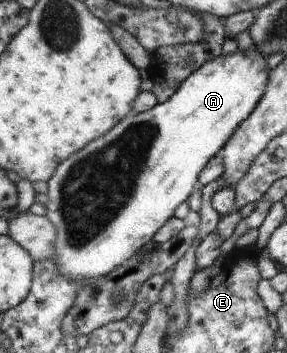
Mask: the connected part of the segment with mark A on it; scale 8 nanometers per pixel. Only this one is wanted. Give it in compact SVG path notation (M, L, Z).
M253 46L246 50L237 50L235 53L220 55L205 62L199 69L196 69L189 77L179 84L177 91L167 101L158 103L153 109L146 112L131 113L126 115L115 127L109 130L107 135L95 139L88 143L81 151L73 153L69 159L59 163L57 171L54 171L52 178L48 181L48 199L45 203L47 208L47 217L55 224L56 240L54 243L54 262L65 274L72 280L99 279L106 276L107 273L118 268L124 261L127 261L140 247L153 239L153 235L161 229L168 219L174 216L175 210L181 203L187 201L196 183L201 171L210 162L210 159L217 155L218 151L224 147L233 135L237 126L251 115L251 112L258 106L259 100L264 96L267 89L268 74L270 69L265 62L267 57L260 54Z

